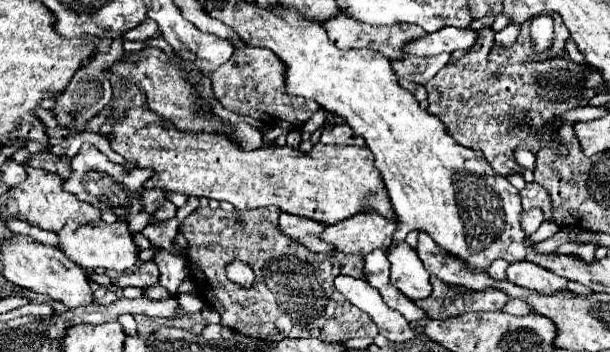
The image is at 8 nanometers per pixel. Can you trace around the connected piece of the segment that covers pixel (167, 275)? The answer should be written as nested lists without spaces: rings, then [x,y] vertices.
[[[160,250],[156,252],[156,262],[160,268],[160,284],[170,292],[170,296],[178,296],[178,286],[182,284],[182,278],[188,276],[188,266],[182,258],[172,256],[172,252]]]

